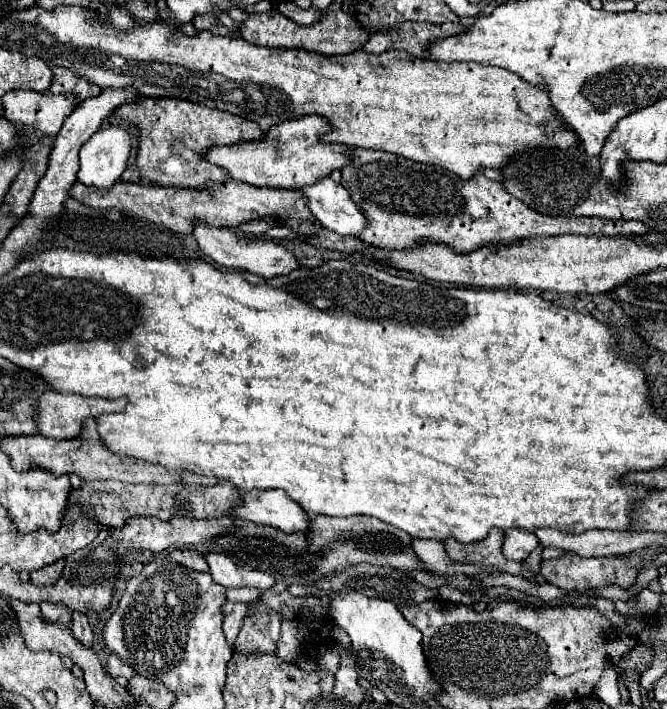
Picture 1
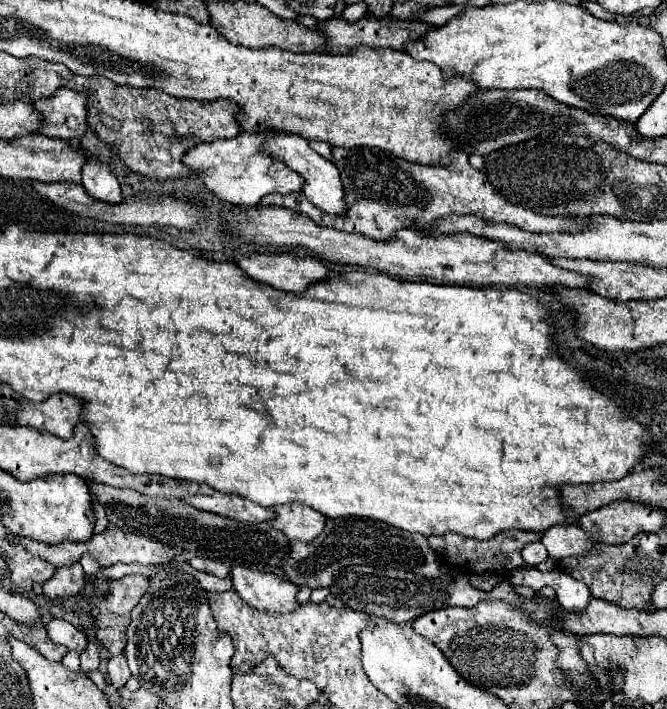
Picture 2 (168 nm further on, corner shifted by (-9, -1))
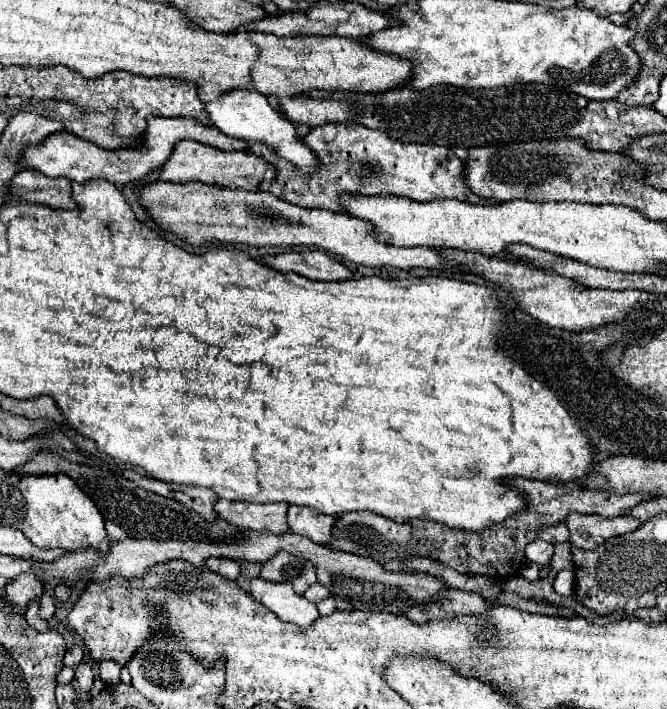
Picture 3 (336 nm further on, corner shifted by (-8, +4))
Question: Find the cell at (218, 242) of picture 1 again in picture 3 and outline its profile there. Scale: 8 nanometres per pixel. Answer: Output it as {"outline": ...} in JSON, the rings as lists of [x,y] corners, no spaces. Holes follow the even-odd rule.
{"outline":[[[304,250],[304,252],[288,252],[278,256],[266,256],[264,264],[272,266],[278,272],[296,272],[310,280],[322,282],[340,282],[350,280],[352,272],[340,260],[334,260],[324,250]]]}

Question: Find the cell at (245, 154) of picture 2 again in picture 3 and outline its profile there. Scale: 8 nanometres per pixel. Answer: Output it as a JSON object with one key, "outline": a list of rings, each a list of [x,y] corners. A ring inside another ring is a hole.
{"outline":[[[180,140],[174,144],[174,150],[170,154],[170,158],[164,162],[164,166],[158,170],[158,176],[162,180],[170,180],[170,182],[204,182],[204,184],[216,184],[216,186],[228,186],[230,182],[244,178],[250,186],[258,186],[262,180],[270,180],[274,178],[276,170],[274,166],[266,164],[266,160],[258,158],[252,152],[224,152],[194,140]]]}

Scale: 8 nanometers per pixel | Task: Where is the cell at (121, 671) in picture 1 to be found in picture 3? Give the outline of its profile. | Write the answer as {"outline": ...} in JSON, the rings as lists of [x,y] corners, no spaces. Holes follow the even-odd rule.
{"outline":[[[100,662],[100,680],[106,684],[106,686],[114,686],[120,682],[120,666],[116,662]]]}

